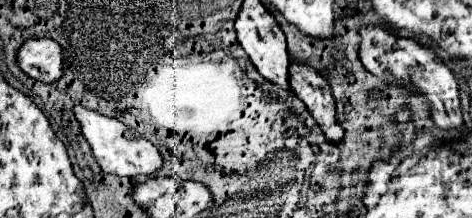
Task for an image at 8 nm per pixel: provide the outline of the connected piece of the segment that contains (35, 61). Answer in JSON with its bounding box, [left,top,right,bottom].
[17,38,63,84]

